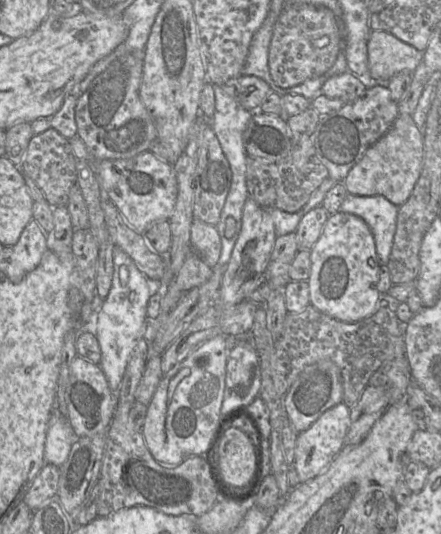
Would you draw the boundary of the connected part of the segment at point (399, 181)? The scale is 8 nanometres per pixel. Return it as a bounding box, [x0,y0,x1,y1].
[342,114,423,207]

